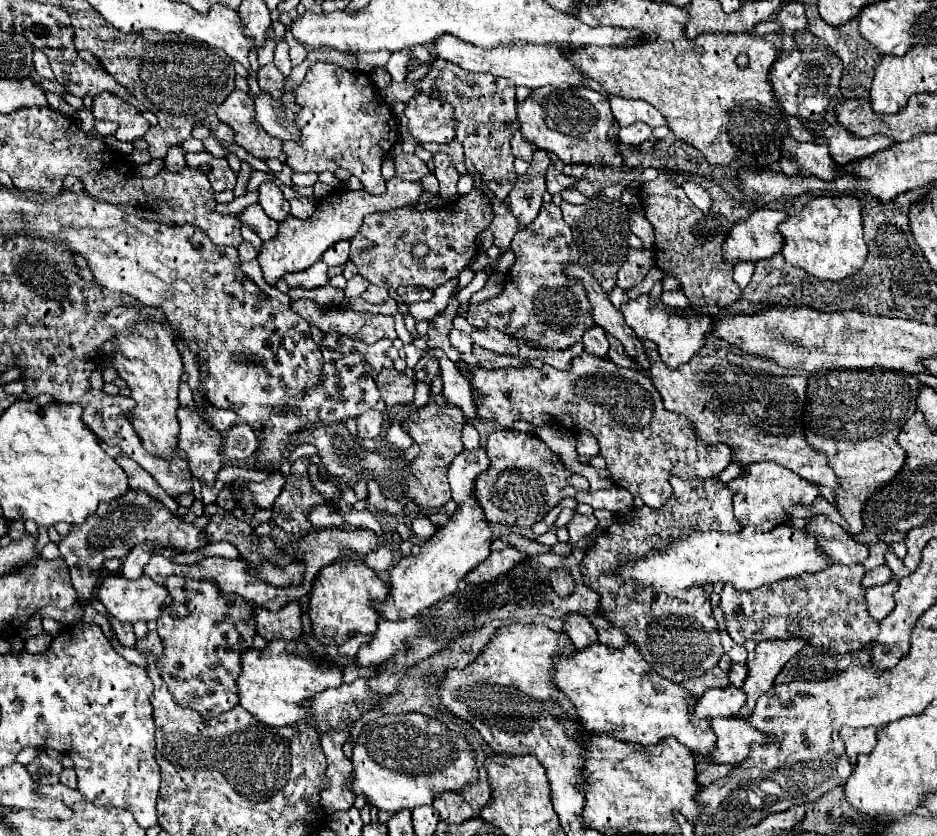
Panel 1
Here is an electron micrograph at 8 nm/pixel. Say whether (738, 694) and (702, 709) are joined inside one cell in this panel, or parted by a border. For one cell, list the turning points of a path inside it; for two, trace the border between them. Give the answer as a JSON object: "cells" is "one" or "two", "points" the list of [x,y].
{"cells":"one","points":[[716,708]]}

